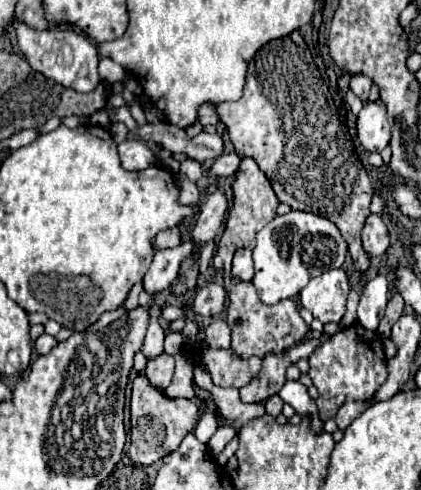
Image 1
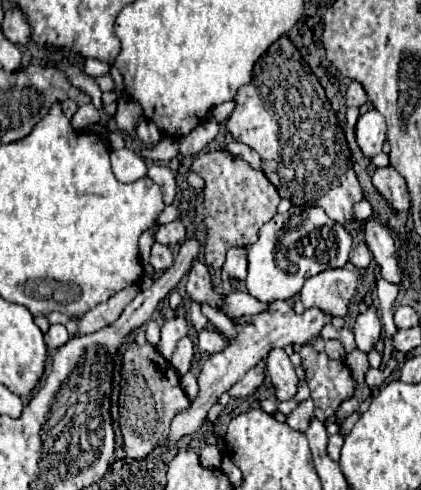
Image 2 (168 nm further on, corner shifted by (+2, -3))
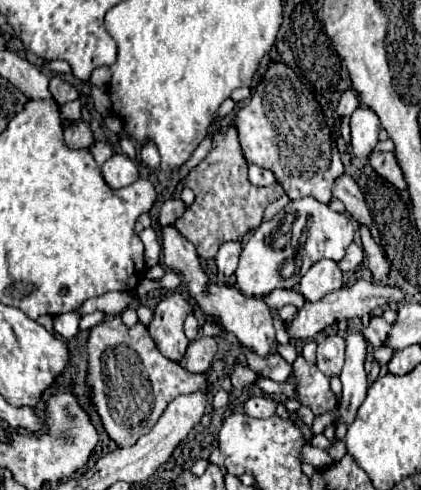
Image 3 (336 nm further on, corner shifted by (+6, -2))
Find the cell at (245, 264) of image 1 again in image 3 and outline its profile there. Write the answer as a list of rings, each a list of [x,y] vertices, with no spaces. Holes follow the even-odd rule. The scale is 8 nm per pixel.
[[[229,241],[219,247],[219,253],[215,257],[215,263],[219,267],[219,273],[231,277],[237,271],[239,265],[239,255],[241,255],[241,243]]]

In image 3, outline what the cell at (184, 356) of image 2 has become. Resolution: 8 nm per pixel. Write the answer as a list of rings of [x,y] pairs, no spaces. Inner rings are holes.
[[[167,295],[155,309],[149,333],[157,349],[171,361],[181,361],[189,339],[183,333],[183,319],[191,313],[191,305],[179,295]]]

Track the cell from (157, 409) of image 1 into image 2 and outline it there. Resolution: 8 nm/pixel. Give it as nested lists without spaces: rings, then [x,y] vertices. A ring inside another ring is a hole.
[[[135,342],[125,346],[123,352],[123,364],[121,364],[121,392],[123,392],[123,402],[119,408],[119,428],[121,428],[121,436],[125,440],[125,452],[131,458],[145,458],[161,440],[165,440],[165,432],[169,432],[169,420],[181,410],[189,406],[189,398],[181,388],[181,378],[177,374],[177,370],[173,368],[173,364],[169,360],[165,360],[155,346],[145,344],[145,346],[137,346]]]

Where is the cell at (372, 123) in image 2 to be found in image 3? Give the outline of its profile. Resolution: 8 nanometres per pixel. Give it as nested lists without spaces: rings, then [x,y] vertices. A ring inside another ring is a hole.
[[[361,105],[351,115],[351,149],[357,159],[367,159],[379,141],[379,119],[377,115]]]

